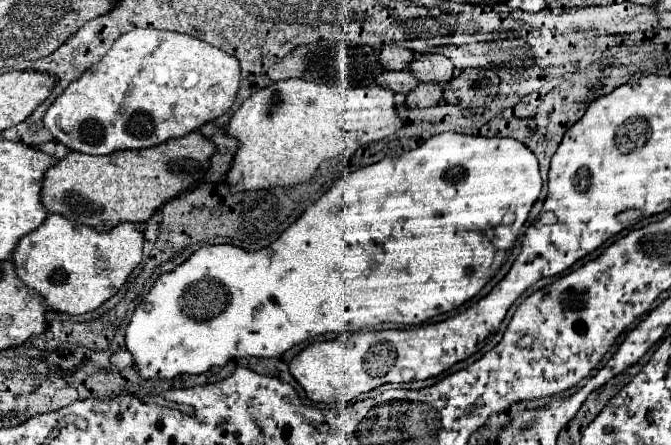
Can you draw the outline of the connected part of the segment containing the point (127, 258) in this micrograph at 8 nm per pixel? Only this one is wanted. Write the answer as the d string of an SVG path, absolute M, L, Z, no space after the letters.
M47 215L47 219L31 233L27 233L13 249L11 261L19 279L37 291L49 309L81 315L95 311L103 301L113 297L129 273L139 265L143 249L143 235L133 223L119 223L111 231L99 233L91 227L67 221L61 215Z

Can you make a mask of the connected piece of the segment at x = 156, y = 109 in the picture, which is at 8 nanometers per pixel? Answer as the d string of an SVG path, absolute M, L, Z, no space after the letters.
M133 29L119 37L99 63L91 65L79 79L67 85L67 89L47 109L43 123L53 139L71 151L107 155L119 149L147 149L165 143L167 139L183 137L223 115L233 105L237 89L239 61L225 51L185 33Z

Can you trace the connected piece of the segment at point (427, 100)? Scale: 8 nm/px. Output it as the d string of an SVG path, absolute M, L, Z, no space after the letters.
M419 83L405 101L405 107L431 107L437 105L443 95L443 85L439 83Z

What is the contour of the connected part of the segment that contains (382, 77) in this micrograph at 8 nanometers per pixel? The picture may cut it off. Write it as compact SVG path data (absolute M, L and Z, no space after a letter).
M383 71L375 77L375 83L389 87L395 93L407 95L419 81L411 71Z

